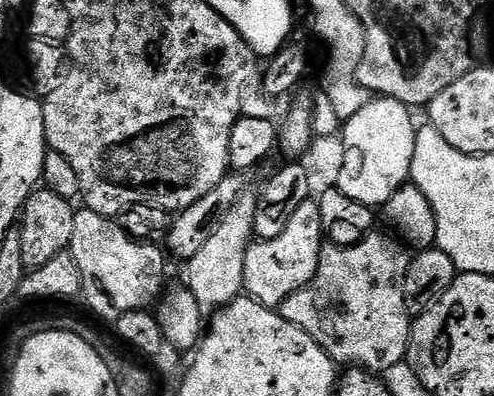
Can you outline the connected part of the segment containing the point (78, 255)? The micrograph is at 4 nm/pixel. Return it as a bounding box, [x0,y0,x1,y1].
[70,208,166,319]

